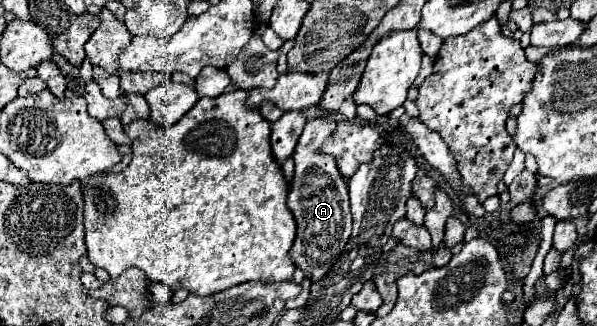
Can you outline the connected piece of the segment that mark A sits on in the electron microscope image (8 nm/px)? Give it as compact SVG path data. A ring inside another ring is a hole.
M314 117L306 123L298 145L292 153L294 159L294 177L288 193L288 207L296 219L298 231L296 241L290 249L290 259L296 267L304 271L304 275L316 283L320 281L330 267L340 257L344 245L348 243L352 231L352 213L348 199L348 183L344 181L336 157L322 153L324 141L336 131L336 123L324 117Z

